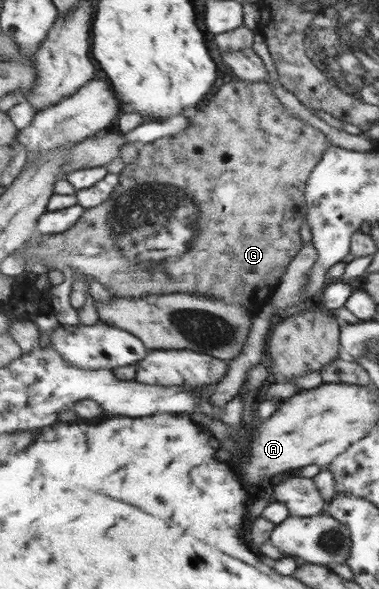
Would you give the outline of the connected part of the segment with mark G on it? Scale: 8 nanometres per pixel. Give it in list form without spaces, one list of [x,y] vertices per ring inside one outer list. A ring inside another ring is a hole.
[[[237,77],[222,85],[210,101],[206,101],[206,105],[202,105],[189,118],[189,126],[183,132],[169,135],[169,137],[171,139],[169,145],[171,146],[165,149],[160,149],[150,143],[154,149],[150,166],[139,167],[134,162],[125,165],[121,172],[118,173],[120,183],[110,193],[110,197],[104,203],[101,203],[100,206],[86,210],[80,221],[72,229],[64,233],[46,234],[45,239],[41,243],[37,243],[33,247],[26,246],[26,248],[17,250],[16,254],[24,256],[29,265],[38,262],[43,264],[49,263],[51,264],[51,266],[48,266],[50,269],[58,268],[60,270],[65,265],[69,266],[73,271],[78,271],[89,277],[90,280],[102,283],[104,287],[108,287],[115,299],[138,299],[147,296],[185,293],[188,295],[209,296],[210,299],[224,299],[226,303],[241,304],[242,307],[248,308],[254,317],[262,315],[262,309],[274,300],[274,293],[278,291],[283,275],[287,274],[288,266],[303,248],[304,241],[301,229],[304,223],[306,223],[307,203],[305,201],[305,193],[307,182],[313,173],[313,169],[321,162],[326,150],[330,149],[332,144],[326,140],[326,135],[322,131],[314,129],[314,127],[306,124],[306,122],[302,122],[288,109],[285,109],[284,105],[281,105],[280,101],[276,98],[272,86],[269,86],[268,83],[265,81],[250,82]],[[139,168],[144,169],[148,175],[136,178],[134,171]],[[200,211],[204,213],[204,217],[200,219],[200,225],[198,225]],[[194,255],[198,255],[198,259],[202,259],[202,255],[206,255],[206,262],[198,263],[198,267],[194,267],[194,271],[190,271],[190,263],[194,263]]]

